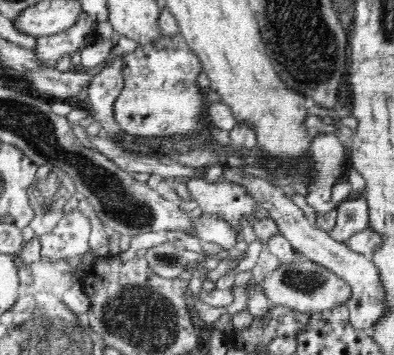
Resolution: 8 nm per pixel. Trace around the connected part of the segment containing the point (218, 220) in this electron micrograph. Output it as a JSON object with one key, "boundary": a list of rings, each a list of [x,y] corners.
{"boundary":[[[202,213],[200,218],[194,222],[194,230],[201,242],[214,242],[222,250],[234,250],[237,240],[237,232],[227,221],[215,213]]]}

